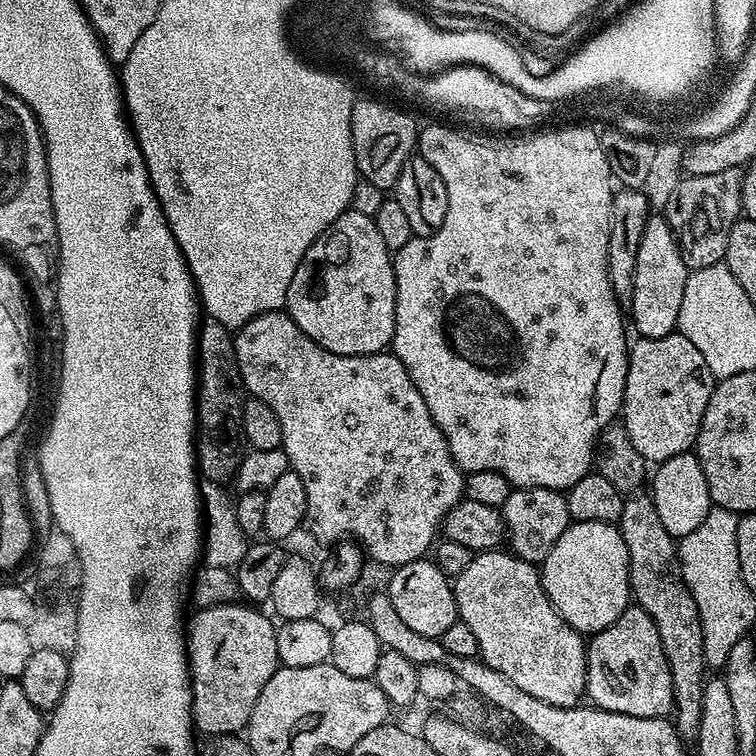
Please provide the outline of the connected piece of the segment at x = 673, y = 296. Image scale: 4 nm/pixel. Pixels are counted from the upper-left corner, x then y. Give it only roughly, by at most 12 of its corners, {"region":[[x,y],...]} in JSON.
{"region":[[649,215],[630,324],[636,336],[678,328],[689,268],[663,215]]}

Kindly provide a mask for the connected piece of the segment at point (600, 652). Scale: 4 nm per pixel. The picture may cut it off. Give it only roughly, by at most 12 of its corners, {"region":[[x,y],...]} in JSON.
{"region":[[629,606],[586,647],[595,707],[660,718],[673,680],[646,610]]}

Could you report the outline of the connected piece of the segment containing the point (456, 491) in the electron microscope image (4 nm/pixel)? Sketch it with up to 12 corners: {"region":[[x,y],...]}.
{"region":[[284,310],[234,339],[320,540],[388,570],[465,499],[388,350],[334,354]]}

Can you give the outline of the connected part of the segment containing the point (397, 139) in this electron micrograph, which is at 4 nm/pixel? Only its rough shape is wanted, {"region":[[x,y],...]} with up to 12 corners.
{"region":[[357,99],[356,170],[395,189],[418,144],[418,124],[400,108]]}

